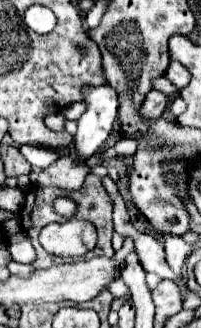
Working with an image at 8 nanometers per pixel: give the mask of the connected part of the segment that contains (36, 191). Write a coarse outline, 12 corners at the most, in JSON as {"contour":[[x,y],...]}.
{"contour":[[53,186],[27,190],[21,228],[39,244],[45,224],[63,222],[51,202],[65,190]]}

